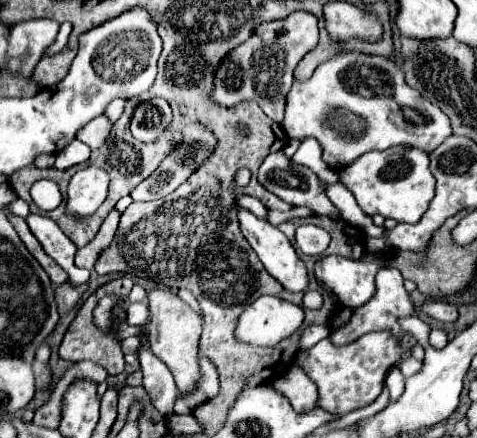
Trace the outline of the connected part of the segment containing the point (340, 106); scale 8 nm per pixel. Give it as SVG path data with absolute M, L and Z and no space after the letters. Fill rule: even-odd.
M343 51L319 63L311 79L293 81L287 95L285 119L281 123L289 139L315 137L323 147L323 159L331 169L343 169L367 151L383 151L393 145L417 147L431 153L451 135L447 115L419 97L417 89L405 83L403 71L387 57ZM349 111L365 121L365 129L355 137L345 137L327 125L327 117Z

